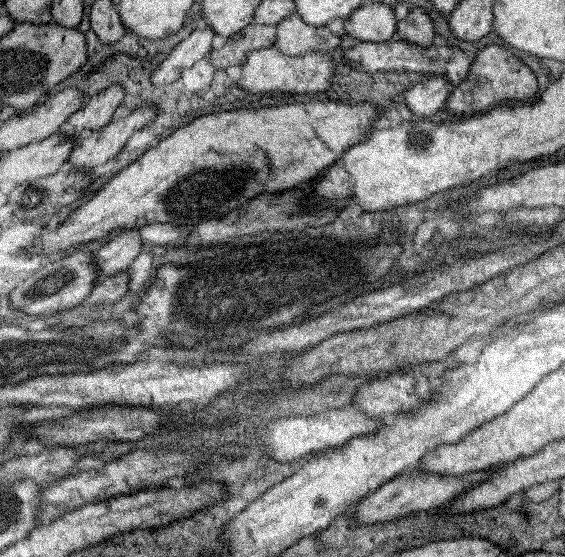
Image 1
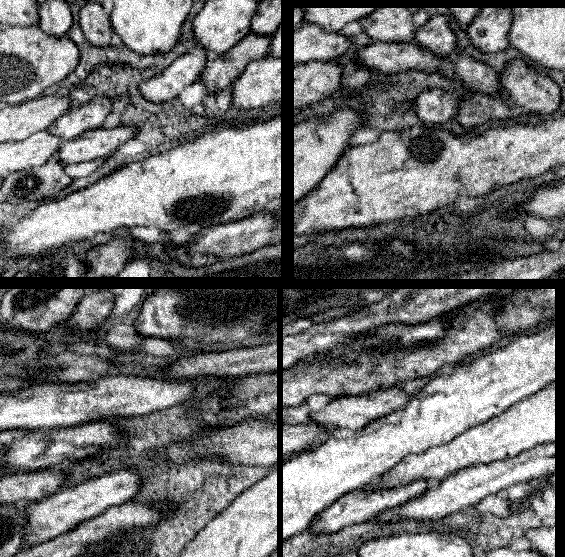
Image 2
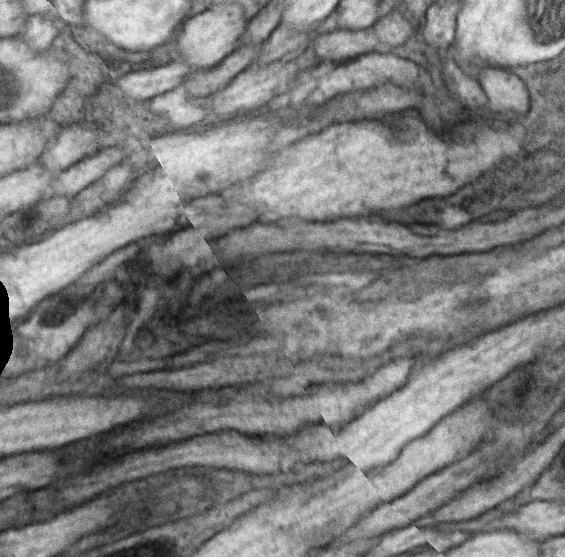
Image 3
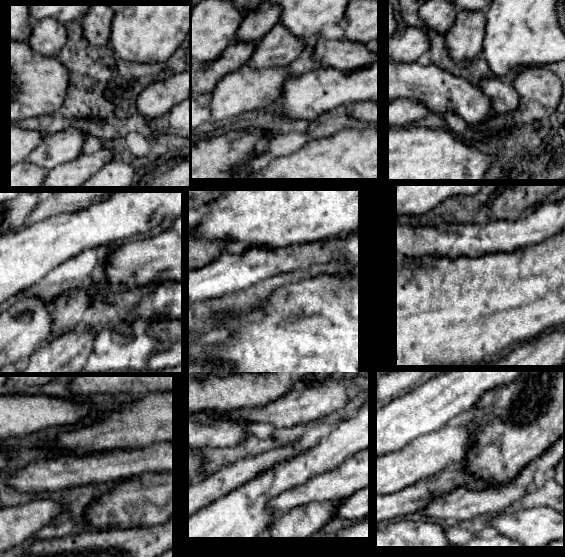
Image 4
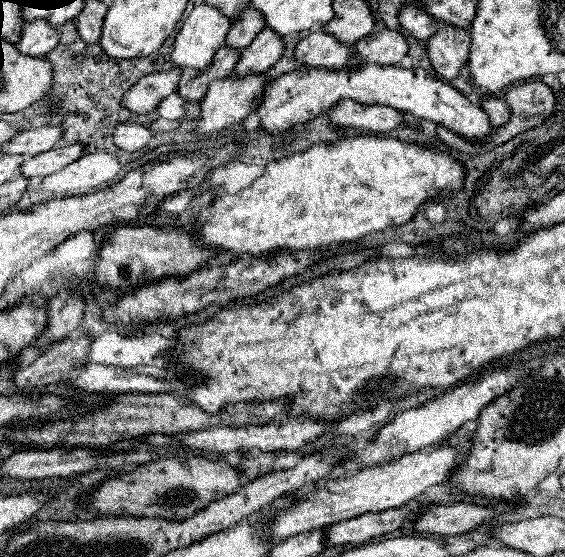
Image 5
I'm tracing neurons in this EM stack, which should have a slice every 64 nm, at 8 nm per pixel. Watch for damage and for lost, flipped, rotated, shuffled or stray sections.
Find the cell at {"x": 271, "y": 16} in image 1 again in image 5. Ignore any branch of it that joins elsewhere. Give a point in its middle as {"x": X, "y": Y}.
{"x": 242, "y": 32}

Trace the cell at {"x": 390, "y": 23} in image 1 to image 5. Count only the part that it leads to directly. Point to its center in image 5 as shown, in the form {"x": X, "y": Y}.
{"x": 353, "y": 18}

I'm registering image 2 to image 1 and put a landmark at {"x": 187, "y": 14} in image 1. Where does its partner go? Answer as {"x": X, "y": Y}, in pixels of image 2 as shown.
{"x": 186, "y": 27}

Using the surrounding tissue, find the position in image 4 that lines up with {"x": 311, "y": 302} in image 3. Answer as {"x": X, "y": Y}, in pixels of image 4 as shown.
{"x": 308, "y": 323}

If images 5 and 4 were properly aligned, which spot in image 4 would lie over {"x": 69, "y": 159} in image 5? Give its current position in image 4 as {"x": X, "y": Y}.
{"x": 81, "y": 174}

